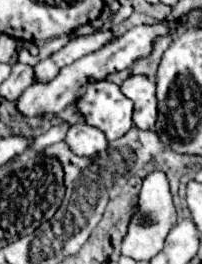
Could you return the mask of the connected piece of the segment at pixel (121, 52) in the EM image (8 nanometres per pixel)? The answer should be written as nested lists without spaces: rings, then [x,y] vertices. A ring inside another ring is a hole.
[[[157,21],[153,25],[141,25],[141,27],[129,29],[117,41],[105,45],[103,49],[99,49],[91,55],[85,55],[83,59],[77,59],[75,63],[71,63],[67,67],[63,67],[51,83],[33,83],[31,87],[27,87],[23,91],[23,95],[17,99],[17,111],[23,117],[45,117],[45,115],[59,113],[61,109],[65,109],[67,105],[71,105],[75,101],[75,91],[79,91],[79,87],[83,87],[83,83],[87,83],[87,79],[105,79],[109,73],[127,69],[133,65],[133,61],[141,59],[143,55],[149,55],[155,37],[165,35],[171,29],[171,25],[173,23],[169,23],[169,21]]]

